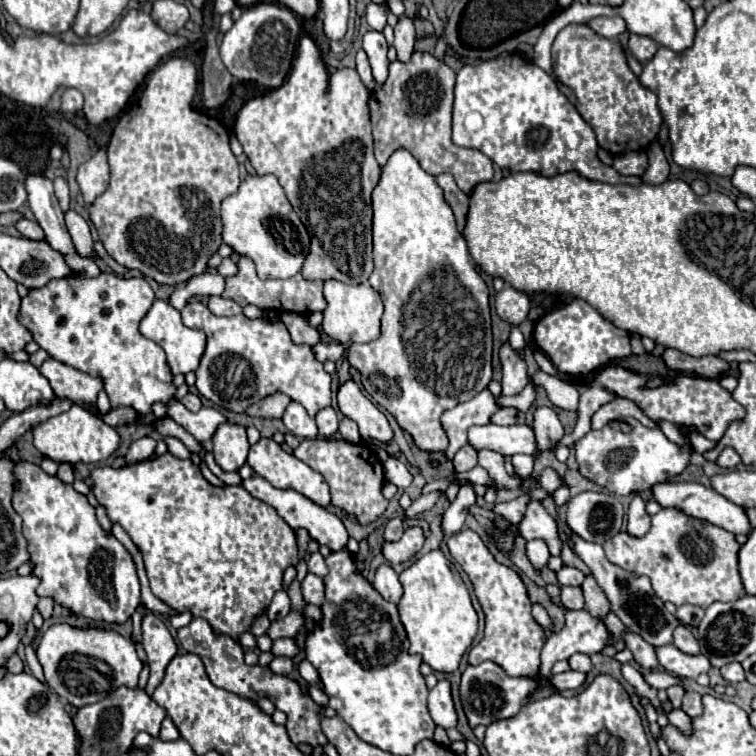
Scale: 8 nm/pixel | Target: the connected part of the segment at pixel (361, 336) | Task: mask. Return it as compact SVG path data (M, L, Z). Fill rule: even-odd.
M327 280L325 282L325 300L327 308L323 310L323 334L329 338L345 344L345 342L371 342L379 336L379 320L383 314L383 302L381 296L369 286L369 284L343 284L339 280Z

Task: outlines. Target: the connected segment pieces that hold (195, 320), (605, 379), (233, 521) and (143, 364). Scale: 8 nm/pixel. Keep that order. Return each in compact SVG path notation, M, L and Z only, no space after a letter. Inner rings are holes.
M189 302L183 310L183 324L189 328L197 328L203 330L207 334L207 348L205 354L201 358L201 364L197 368L197 390L203 398L211 400L215 406L231 410L231 412L245 412L249 404L259 402L261 398L275 394L275 392L283 392L287 394L291 400L299 402L311 418L315 418L315 414L327 406L331 406L331 376L323 370L323 364L319 360L315 360L311 346L297 346L291 342L291 336L285 328L283 322L271 324L271 322L263 322L263 320L249 320L245 314L237 314L237 316L229 316L229 318L221 318L209 312L209 308L201 302Z
M607 366L597 376L597 382L601 382L605 388L615 392L621 398L629 398L637 402L637 406L651 418L651 420L669 420L675 426L679 424L693 424L697 426L699 434L703 434L709 440L719 442L725 434L725 428L733 420L741 420L745 416L745 408L733 400L733 396L721 388L719 380L709 380L701 376L689 376L681 374L677 376L675 384L661 386L661 388L647 388L649 376L633 376L633 372L625 372L621 366Z
M169 452L155 458L155 460L143 460L137 464L127 464L123 468L111 468L111 466L99 466L91 470L91 480L93 480L93 494L97 498L97 502L101 506L105 506L107 516L113 524L121 524L123 530L129 534L129 538L135 542L135 546L139 548L143 562L145 562L145 570L147 570L147 578L151 584L151 590L157 598L161 598L165 604L169 604L171 608L179 610L179 612L191 612L195 618L205 618L209 620L209 624L213 626L215 632L219 634L227 634L233 636L235 640L239 638L241 632L249 630L249 626L253 624L253 620L265 612L265 604L271 602L273 594L277 590L281 590L283 584L283 572L287 566L297 564L299 556L297 556L297 538L295 538L295 530L289 528L289 524L285 524L285 520L263 500L257 500L255 496L249 496L249 492L245 492L245 488L235 488L235 486L225 486L225 488L217 488L213 484L209 484L201 470L191 462L191 460L179 460L175 456L171 456Z
M105 272L95 278L53 278L43 288L31 288L27 292L21 300L19 322L53 360L73 366L93 378L101 378L111 408L133 408L137 412L137 424L151 426L161 436L179 438L191 452L201 454L203 444L195 436L175 424L169 416L157 418L151 410L155 402L175 400L173 374L163 348L143 338L139 332L139 320L153 300L155 294L143 278L121 278Z

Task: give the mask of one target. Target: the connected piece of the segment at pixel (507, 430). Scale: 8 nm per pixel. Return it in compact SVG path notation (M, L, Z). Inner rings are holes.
M527 424L519 426L471 426L467 430L467 444L475 450L495 450L503 456L513 454L533 454L535 450L535 436L533 428Z

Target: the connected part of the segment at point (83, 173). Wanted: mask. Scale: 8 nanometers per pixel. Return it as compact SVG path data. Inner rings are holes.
M99 150L89 162L79 166L77 172L79 190L83 194L85 206L89 206L101 192L105 192L109 184L109 164L107 164L107 152Z

